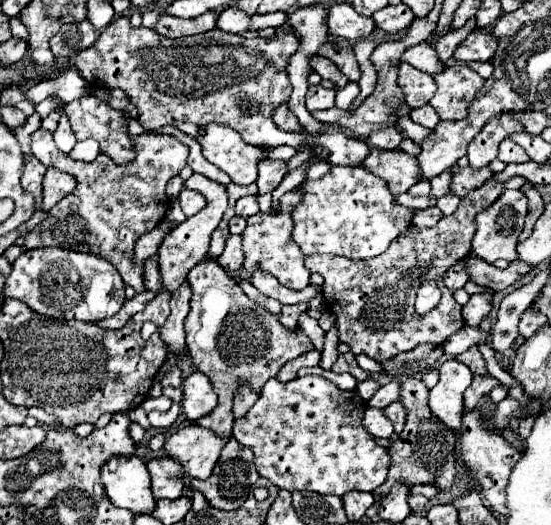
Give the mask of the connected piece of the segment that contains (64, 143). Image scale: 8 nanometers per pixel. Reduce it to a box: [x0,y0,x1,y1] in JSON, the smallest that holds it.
[55,100,75,154]

